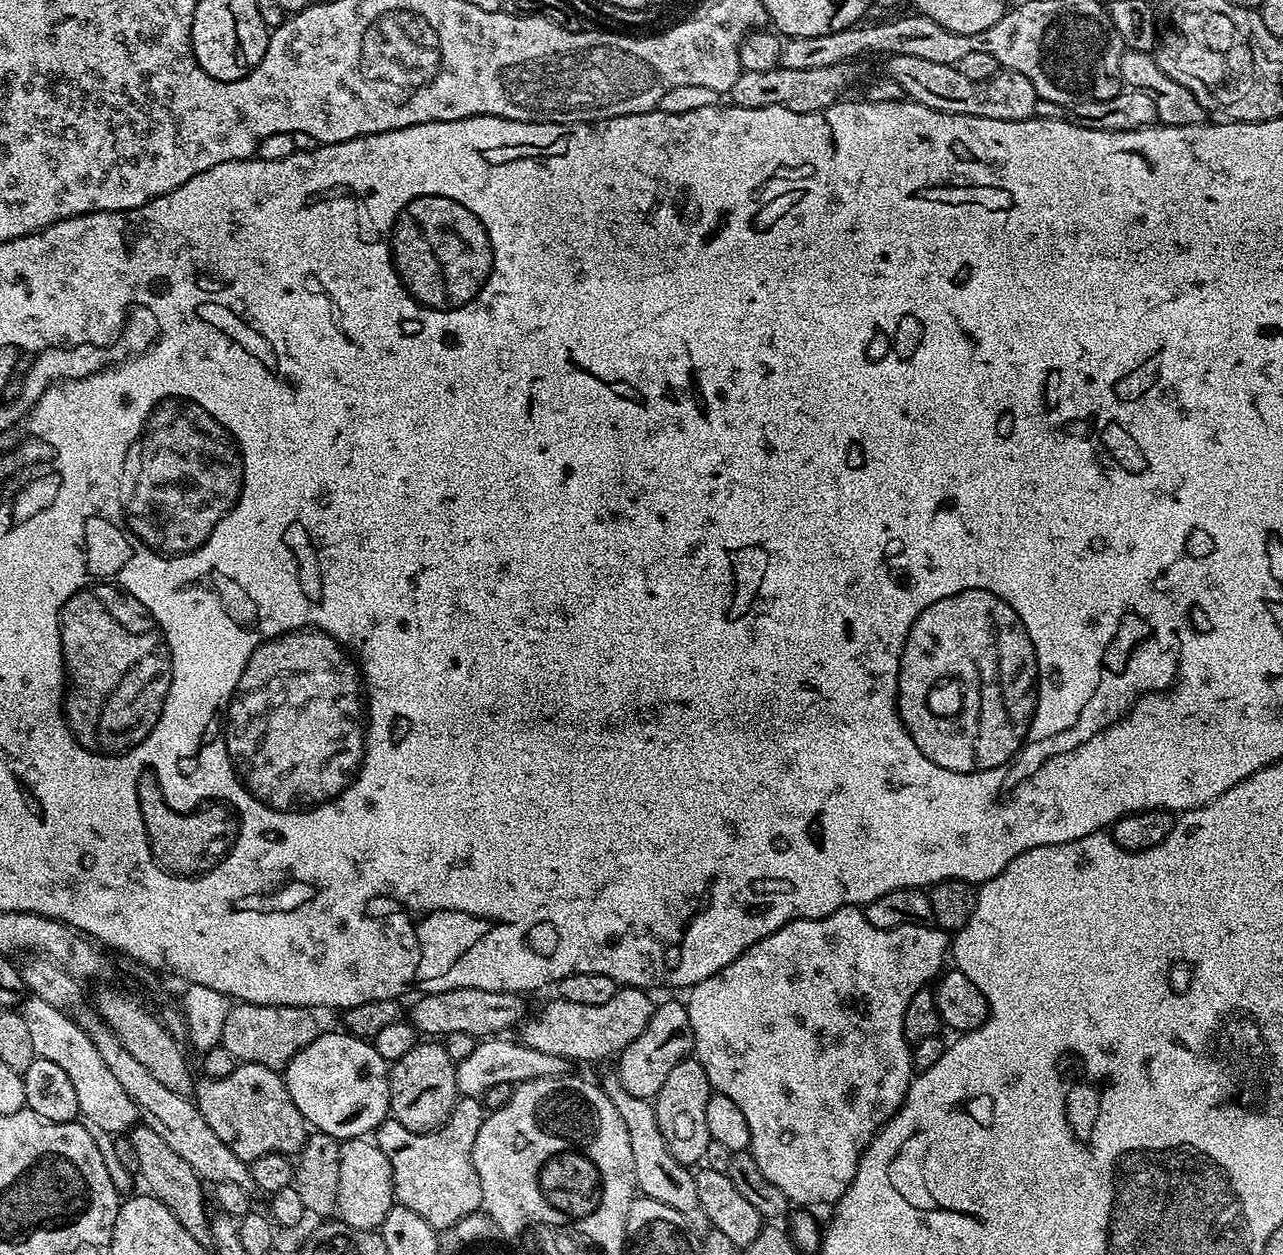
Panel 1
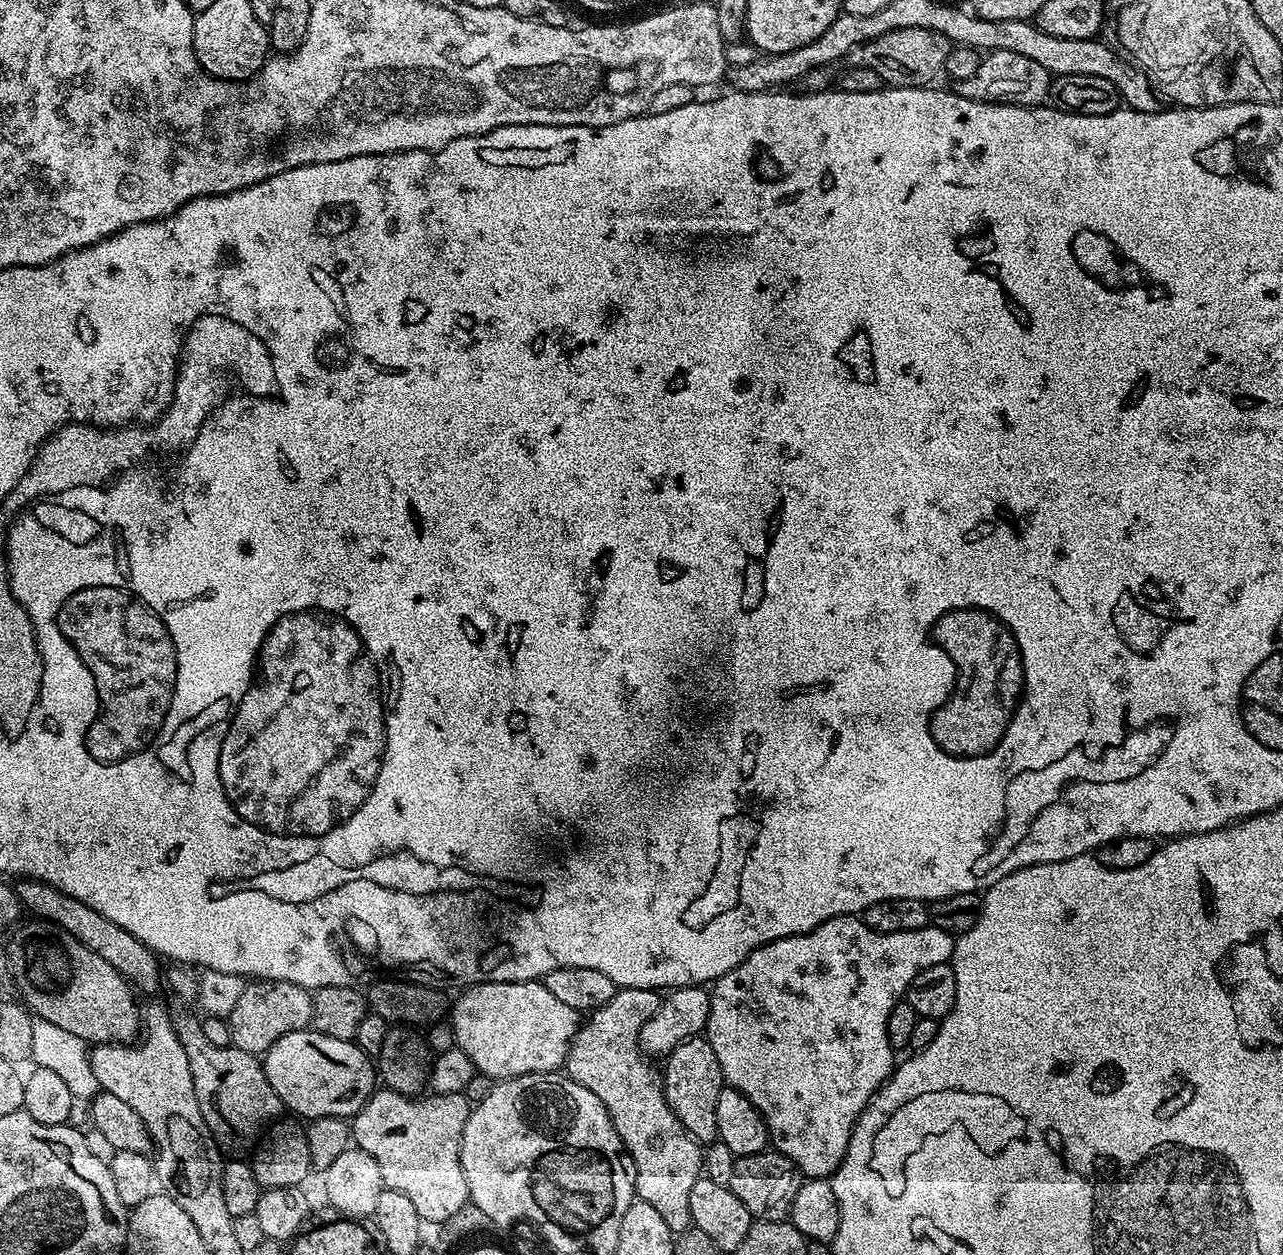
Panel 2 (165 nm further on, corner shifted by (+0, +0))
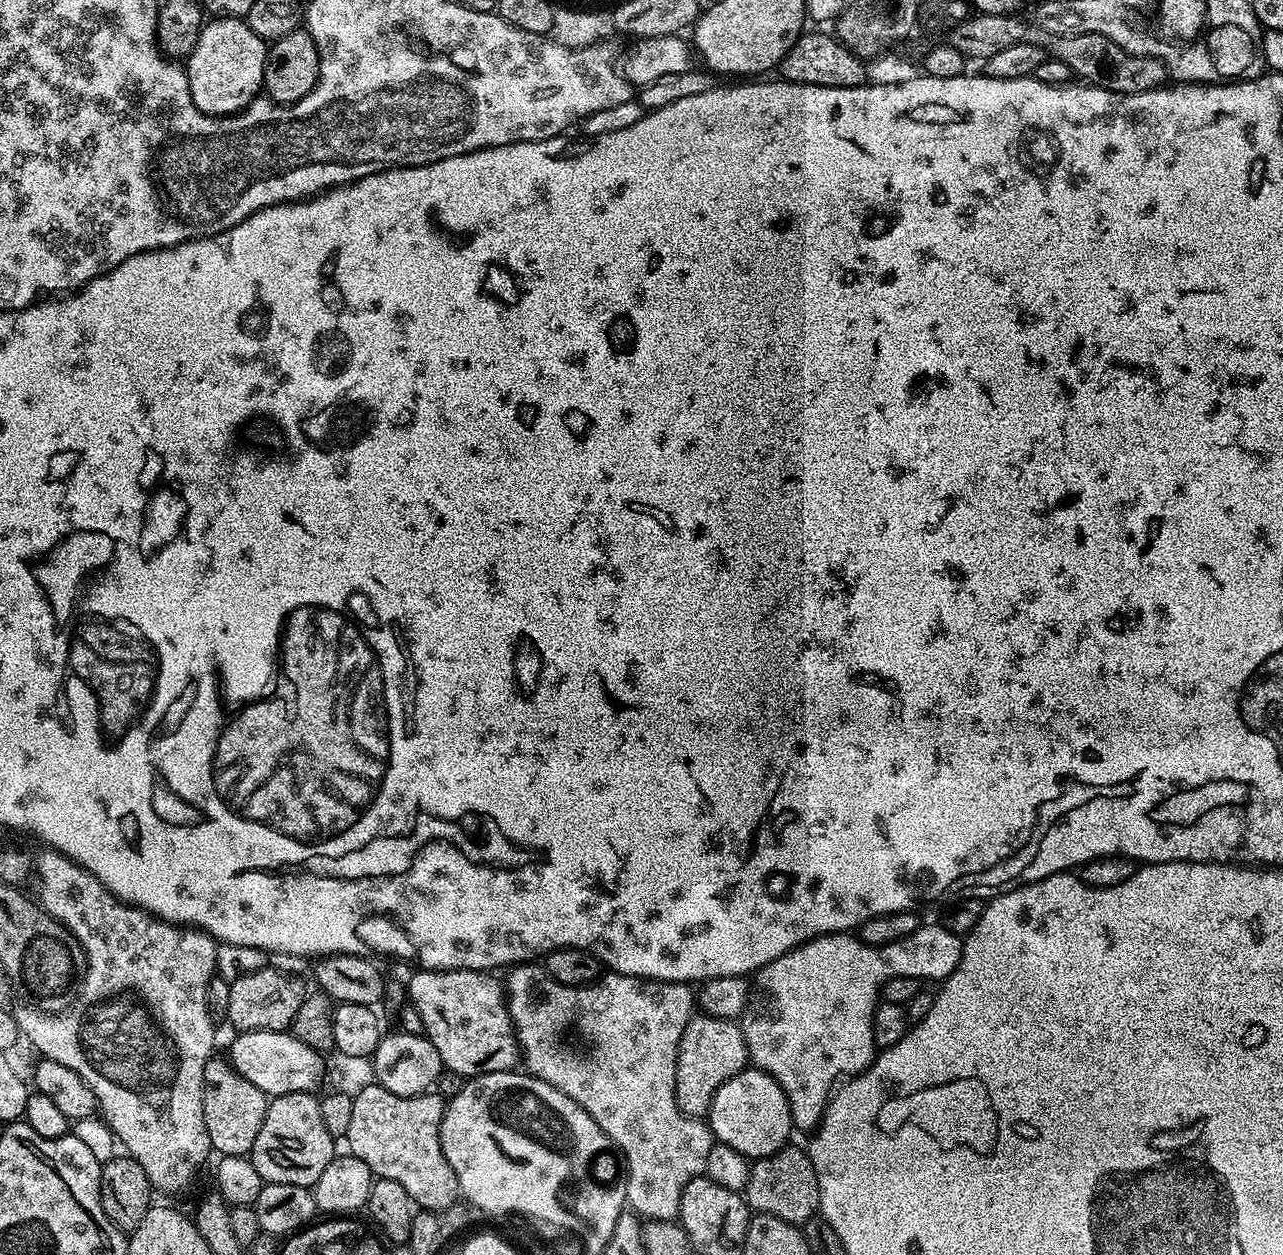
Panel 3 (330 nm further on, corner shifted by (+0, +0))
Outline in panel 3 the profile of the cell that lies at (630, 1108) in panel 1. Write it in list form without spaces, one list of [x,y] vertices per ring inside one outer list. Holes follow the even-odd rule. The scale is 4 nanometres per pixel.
[[[529,962],[513,967],[506,976],[506,999],[508,1012],[512,1016],[512,1026],[516,1030],[516,1039],[522,1053],[522,1064],[531,1075],[542,1082],[550,1082],[562,1094],[574,1098],[598,1126],[609,1136],[620,1149],[626,1165],[626,1204],[631,1211],[645,1221],[650,1220],[676,1220],[680,1215],[682,1190],[686,1190],[686,1182],[703,1173],[706,1166],[706,1154],[710,1154],[710,1146],[714,1142],[712,1129],[703,1119],[687,1116],[676,1101],[676,1054],[678,1042],[682,1038],[682,1030],[692,1021],[694,1015],[694,992],[687,983],[679,980],[643,980],[641,976],[624,976],[620,972],[609,971],[601,975],[595,984],[587,984],[581,988],[562,986],[554,978],[550,978],[539,963]]]

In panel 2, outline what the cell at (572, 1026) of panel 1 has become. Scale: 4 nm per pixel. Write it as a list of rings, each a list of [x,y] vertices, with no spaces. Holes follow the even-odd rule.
[[[540,980],[486,982],[465,987],[461,992],[464,993],[457,998],[456,1005],[451,1005],[450,1023],[456,1047],[470,1058],[477,1073],[499,1082],[565,1067],[582,1016],[554,998]]]

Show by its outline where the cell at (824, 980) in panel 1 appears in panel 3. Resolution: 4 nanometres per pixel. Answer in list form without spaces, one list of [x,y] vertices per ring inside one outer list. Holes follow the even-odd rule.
[[[936,922],[936,924],[927,924],[925,923],[923,926],[916,928],[914,934],[910,934],[898,942],[890,942],[889,944],[867,944],[866,941],[860,939],[859,935],[845,934],[842,932],[833,932],[831,936],[819,936],[813,940],[807,940],[806,943],[798,945],[797,948],[790,949],[786,954],[782,954],[782,958],[774,958],[774,962],[762,966],[751,977],[748,1000],[745,1001],[744,1009],[738,1017],[741,1036],[746,1044],[749,1061],[755,1067],[759,1068],[761,1072],[770,1074],[770,1078],[774,1078],[774,1082],[778,1082],[778,1086],[782,1086],[782,1090],[786,1094],[788,1105],[790,1106],[793,1125],[797,1129],[815,1129],[824,1116],[824,1110],[828,1107],[829,1099],[833,1095],[838,1082],[865,1072],[872,1065],[872,1061],[876,1059],[878,1049],[874,1042],[872,1023],[874,1022],[876,1006],[882,999],[882,989],[886,983],[896,976],[919,977],[921,975],[920,972],[940,972],[939,974],[947,974],[954,971],[958,966],[960,955],[964,949],[963,939],[954,935],[950,930],[946,930],[943,923]]]

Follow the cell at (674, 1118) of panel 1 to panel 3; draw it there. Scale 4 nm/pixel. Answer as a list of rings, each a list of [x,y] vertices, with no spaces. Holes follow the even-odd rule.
[[[703,1014],[693,1015],[682,1030],[676,1054],[676,1101],[687,1116],[707,1117],[714,1094],[734,1074],[749,1067],[748,1051],[736,1020],[723,1020]]]

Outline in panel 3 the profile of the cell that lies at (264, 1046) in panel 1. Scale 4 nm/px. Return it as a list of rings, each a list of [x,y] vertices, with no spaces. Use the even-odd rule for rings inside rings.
[[[275,966],[258,970],[254,974],[246,974],[230,983],[230,1010],[227,1023],[241,1032],[287,1032],[294,1022],[294,1014],[298,1014],[298,1006],[302,1006],[306,995],[306,987],[296,976],[287,976],[279,972]]]

